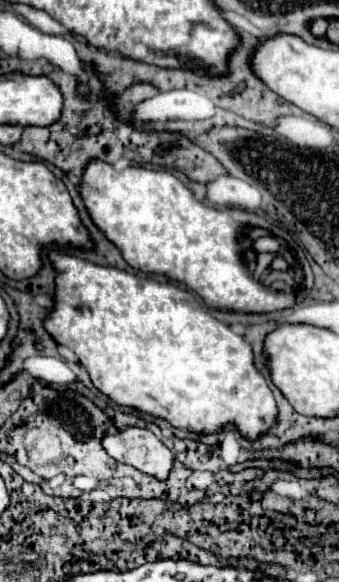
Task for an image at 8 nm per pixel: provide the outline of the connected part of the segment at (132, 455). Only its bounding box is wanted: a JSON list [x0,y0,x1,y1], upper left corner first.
[103,428,173,480]

